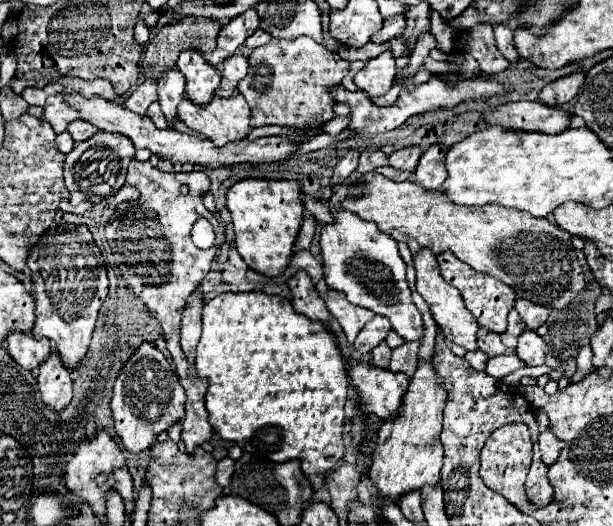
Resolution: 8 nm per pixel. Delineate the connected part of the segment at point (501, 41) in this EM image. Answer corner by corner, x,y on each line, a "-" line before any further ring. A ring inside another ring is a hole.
496,24
494,26
494,34
496,34
496,46
498,50
504,54
504,58
510,58
512,62
518,62
518,52
514,48
514,42
512,42
512,28
510,26
504,26
504,24

